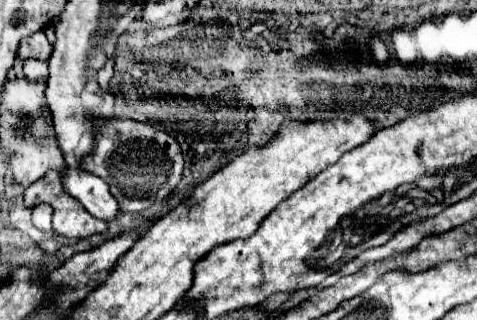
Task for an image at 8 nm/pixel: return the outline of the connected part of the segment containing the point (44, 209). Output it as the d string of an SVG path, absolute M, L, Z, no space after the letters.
M36 205L32 209L32 223L40 231L50 231L52 223L52 207L50 205Z

